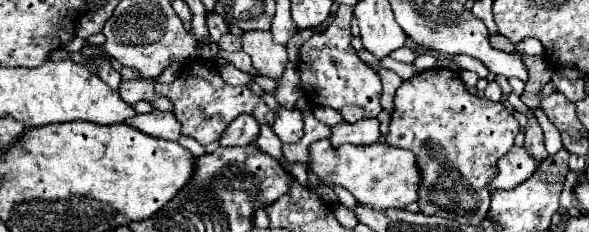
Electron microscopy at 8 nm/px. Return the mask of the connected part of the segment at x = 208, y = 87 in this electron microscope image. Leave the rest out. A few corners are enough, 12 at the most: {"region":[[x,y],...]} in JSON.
{"region":[[190,63],[170,85],[156,83],[200,145],[218,141],[240,115],[272,125],[250,87]]}

